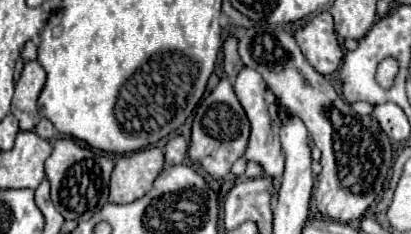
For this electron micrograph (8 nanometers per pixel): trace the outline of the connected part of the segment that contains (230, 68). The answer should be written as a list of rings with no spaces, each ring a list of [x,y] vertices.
[[[228,35],[228,39],[224,41],[224,47],[222,47],[222,51],[224,51],[224,71],[230,79],[236,77],[238,71],[244,67],[244,63],[240,61],[240,55],[236,51],[236,45],[238,45],[236,35]]]

